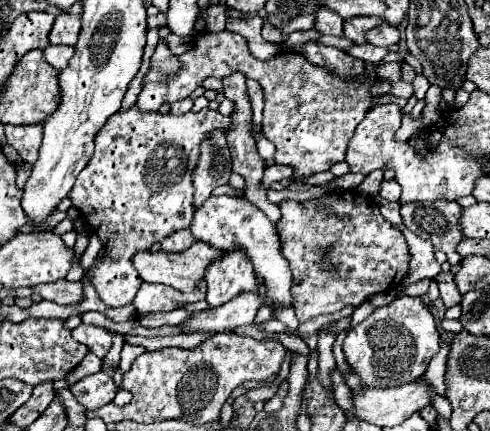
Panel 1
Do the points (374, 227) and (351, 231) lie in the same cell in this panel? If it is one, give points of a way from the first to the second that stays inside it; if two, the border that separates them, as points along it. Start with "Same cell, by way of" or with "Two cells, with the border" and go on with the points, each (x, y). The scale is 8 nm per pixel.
Same cell, by way of (372, 229)

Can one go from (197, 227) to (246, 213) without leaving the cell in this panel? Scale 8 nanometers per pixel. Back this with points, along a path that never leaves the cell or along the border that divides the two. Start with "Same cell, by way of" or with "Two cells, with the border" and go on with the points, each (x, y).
Same cell, by way of (223, 214), (239, 214)

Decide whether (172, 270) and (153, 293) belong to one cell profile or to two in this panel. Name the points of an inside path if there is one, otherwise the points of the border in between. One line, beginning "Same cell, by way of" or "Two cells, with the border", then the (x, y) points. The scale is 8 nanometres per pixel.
Two cells, with the border (143, 283), (164, 284), (164, 286), (172, 287), (174, 290), (189, 293), (189, 291), (193, 290), (193, 287), (197, 286), (197, 283), (203, 281)

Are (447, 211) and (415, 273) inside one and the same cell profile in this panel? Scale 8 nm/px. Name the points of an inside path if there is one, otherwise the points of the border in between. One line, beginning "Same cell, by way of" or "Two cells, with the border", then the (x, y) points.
Two cells, with the border (404, 224), (408, 230), (417, 234), (419, 239), (431, 242), (435, 251)

